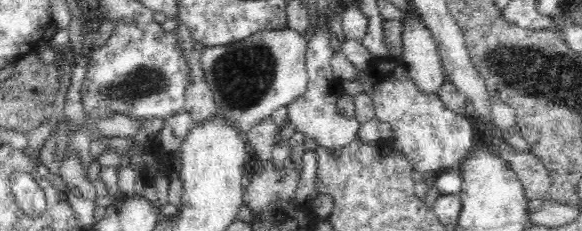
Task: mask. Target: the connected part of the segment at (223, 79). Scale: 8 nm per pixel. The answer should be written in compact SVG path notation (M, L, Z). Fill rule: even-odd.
M285 29L259 32L244 40L229 45L204 46L198 51L205 83L209 84L213 92L214 103L218 113L230 127L238 129L239 136L245 137L247 132L263 119L272 115L273 111L281 106L292 104L306 92L308 73L306 71L307 39L295 30Z

